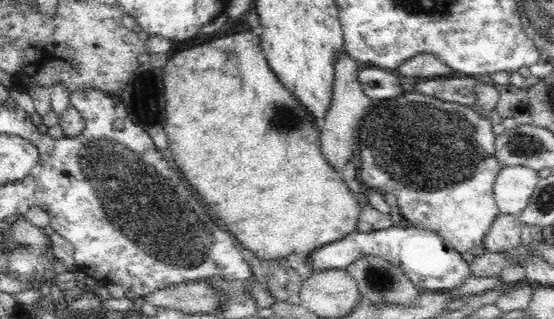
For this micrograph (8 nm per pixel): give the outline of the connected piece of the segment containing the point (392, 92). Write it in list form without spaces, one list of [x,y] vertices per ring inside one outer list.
[[[362,66],[358,77],[364,93],[375,103],[396,98],[405,92],[404,78],[396,72]]]

